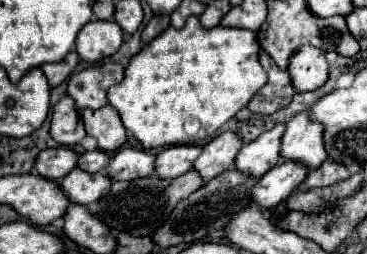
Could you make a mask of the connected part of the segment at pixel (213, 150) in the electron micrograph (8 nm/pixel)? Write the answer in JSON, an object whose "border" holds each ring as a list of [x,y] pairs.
{"border":[[[223,132],[203,146],[203,154],[193,162],[193,170],[199,172],[203,180],[213,178],[233,166],[241,146],[243,142],[235,132]]]}

